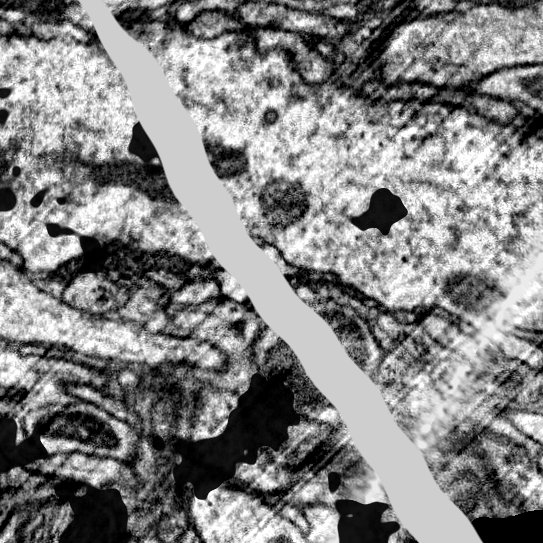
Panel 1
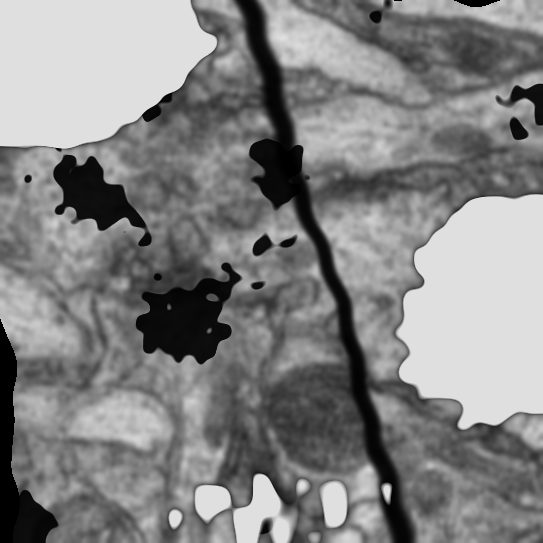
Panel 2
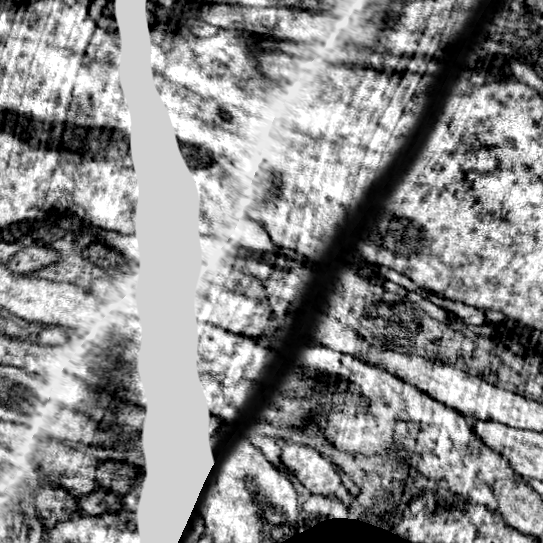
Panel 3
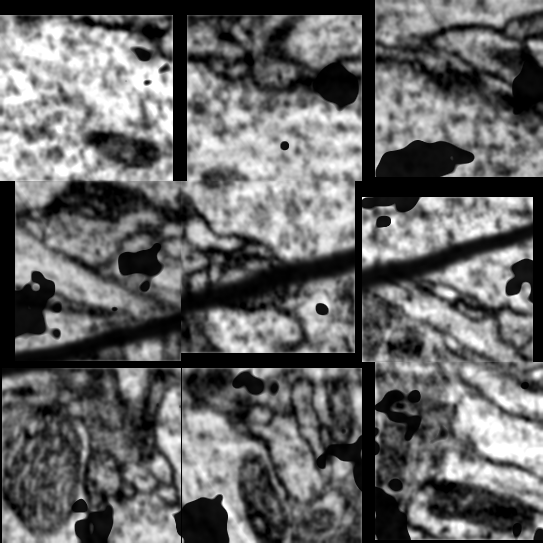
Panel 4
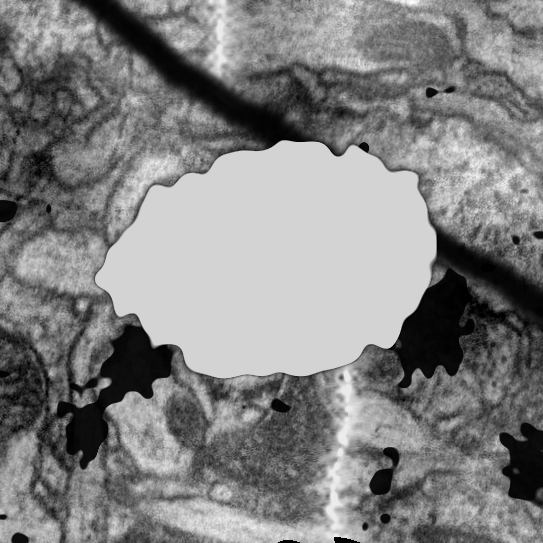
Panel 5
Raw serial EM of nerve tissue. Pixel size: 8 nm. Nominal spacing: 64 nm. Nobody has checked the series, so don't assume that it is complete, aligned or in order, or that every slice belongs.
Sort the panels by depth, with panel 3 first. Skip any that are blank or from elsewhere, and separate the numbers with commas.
3, 1, 4, 2, 5

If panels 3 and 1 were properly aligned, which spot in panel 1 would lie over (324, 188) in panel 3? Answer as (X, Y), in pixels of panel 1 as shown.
(343, 209)

